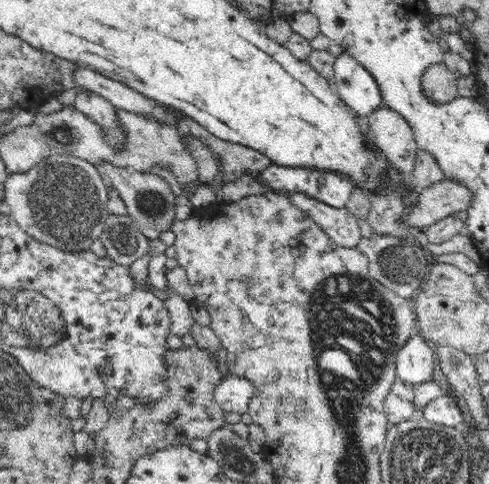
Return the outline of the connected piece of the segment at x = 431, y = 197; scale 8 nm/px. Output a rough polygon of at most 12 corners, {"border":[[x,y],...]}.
{"border":[[444,177],[417,191],[403,223],[416,228],[467,211],[473,190]]}

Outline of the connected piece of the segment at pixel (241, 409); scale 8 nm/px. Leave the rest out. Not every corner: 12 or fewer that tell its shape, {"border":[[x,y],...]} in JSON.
{"border":[[230,374],[214,389],[223,412],[248,411],[255,388]]}

